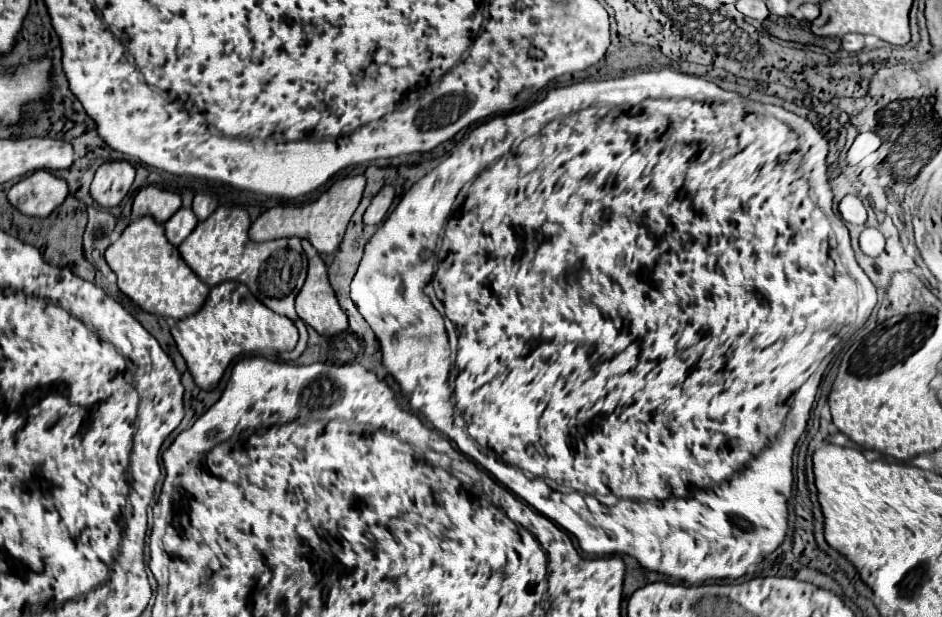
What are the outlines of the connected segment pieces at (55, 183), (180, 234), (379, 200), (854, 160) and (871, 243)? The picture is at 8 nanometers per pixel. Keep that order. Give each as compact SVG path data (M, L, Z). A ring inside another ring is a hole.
M33 172L31 176L15 182L7 192L13 208L27 216L47 218L69 196L65 180L55 178L51 172Z
M179 208L165 224L165 234L167 234L167 240L173 244L173 246L179 246L191 232L193 228L197 226L197 216L193 214L191 208Z
M385 186L373 200L371 200L371 206L367 208L365 216L363 216L363 222L365 224L371 224L371 226L377 226L383 222L385 214L389 212L389 206L393 202L393 186Z
M875 132L857 134L857 138L853 140L853 144L847 150L847 164L849 166L859 164L867 154L875 152L879 146L881 146L881 138Z
M865 228L859 236L859 248L863 254L867 256L879 256L883 252L885 246L885 238L881 236L881 232L877 228Z

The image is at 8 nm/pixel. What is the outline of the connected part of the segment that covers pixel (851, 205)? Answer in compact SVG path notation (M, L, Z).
M855 194L845 196L839 202L837 210L839 210L843 222L849 222L849 224L865 224L865 220L867 220L867 210L865 210L863 202Z

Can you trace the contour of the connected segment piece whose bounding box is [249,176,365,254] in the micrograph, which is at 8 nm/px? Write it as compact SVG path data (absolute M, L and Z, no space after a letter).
M351 176L337 180L327 188L315 202L303 204L303 206L275 206L265 210L249 228L249 238L253 242L265 242L265 240L277 240L277 238L307 238L313 248L319 254L331 254L339 248L341 236L345 234L345 228L357 210L361 202L361 194L365 188L365 178L363 176Z

